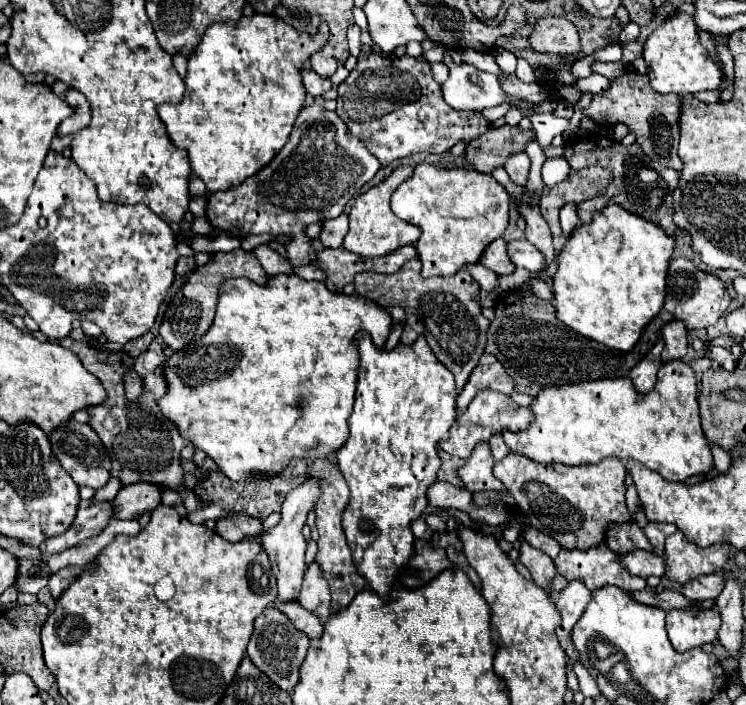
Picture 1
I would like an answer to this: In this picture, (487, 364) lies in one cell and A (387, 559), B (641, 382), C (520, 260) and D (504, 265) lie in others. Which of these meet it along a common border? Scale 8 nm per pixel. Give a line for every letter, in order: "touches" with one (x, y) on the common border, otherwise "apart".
A: touches (455, 403)
B: apart
C: apart
D: apart

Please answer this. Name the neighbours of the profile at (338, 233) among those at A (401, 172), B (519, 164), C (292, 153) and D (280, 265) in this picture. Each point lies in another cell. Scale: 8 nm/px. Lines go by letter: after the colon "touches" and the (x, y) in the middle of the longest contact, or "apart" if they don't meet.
A: touches (348, 227)
B: apart
C: touches (335, 217)
D: apart

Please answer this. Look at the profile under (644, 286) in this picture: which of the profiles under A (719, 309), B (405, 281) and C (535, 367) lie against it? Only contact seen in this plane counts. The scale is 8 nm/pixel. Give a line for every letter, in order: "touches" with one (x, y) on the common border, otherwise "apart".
A: touches (665, 281)
B: apart
C: touches (595, 339)

